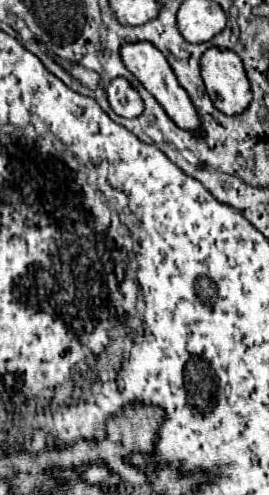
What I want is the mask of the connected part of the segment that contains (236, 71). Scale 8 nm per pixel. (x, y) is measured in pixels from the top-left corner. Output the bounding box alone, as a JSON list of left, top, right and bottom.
[200,46,252,116]

